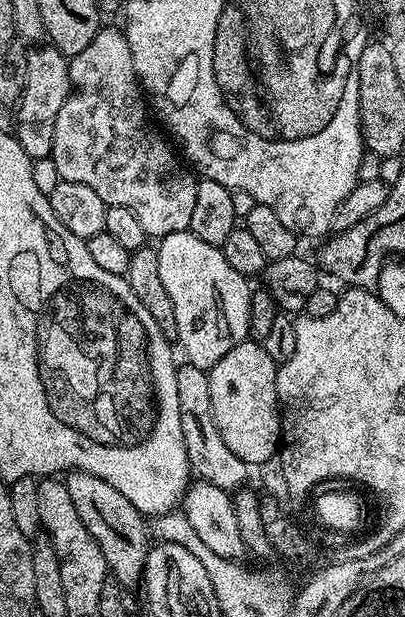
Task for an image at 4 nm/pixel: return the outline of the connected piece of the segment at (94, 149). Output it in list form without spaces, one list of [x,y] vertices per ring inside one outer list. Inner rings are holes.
[[[100,27],[97,35],[93,35],[93,43],[89,43],[89,47],[85,47],[85,51],[76,57],[70,58],[69,64],[71,93],[65,99],[65,107],[61,107],[61,115],[57,115],[57,131],[53,131],[50,155],[56,164],[60,181],[85,183],[85,187],[101,195],[107,206],[129,207],[129,211],[137,215],[141,227],[145,227],[148,238],[158,239],[177,231],[190,230],[199,181],[181,160],[172,142],[162,132],[159,134],[147,118],[148,102],[140,86],[139,76],[135,74],[133,51],[129,49],[126,32],[122,28]]]

